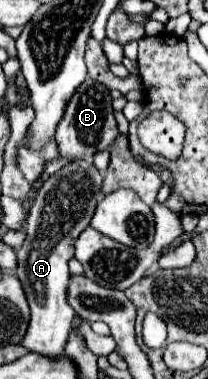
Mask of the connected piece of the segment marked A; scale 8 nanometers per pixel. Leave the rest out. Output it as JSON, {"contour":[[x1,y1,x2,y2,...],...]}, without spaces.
{"contour":[[72,160,68,166,64,166,54,176,50,176,36,194,36,200,32,204,30,216,24,226,26,240,24,240,22,248,18,250,18,270,16,270,16,276,22,282,22,288,26,292,26,298,28,298,30,310,32,310,28,332,22,340,22,344,30,352,38,352,44,356,64,354,64,344,68,340,68,332,70,332,72,318,74,318,74,310,68,304,68,286,70,286,68,262,74,258,76,238,80,236,82,230,86,230,90,226,94,208,96,208,96,194,100,192,100,188,102,188,102,176,100,176,98,168,88,160]]}

